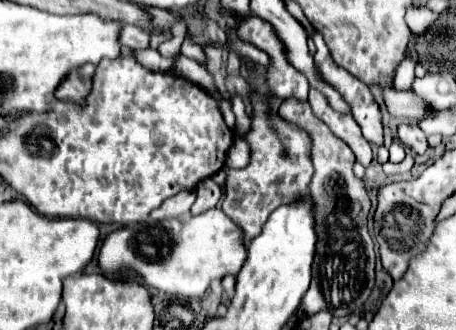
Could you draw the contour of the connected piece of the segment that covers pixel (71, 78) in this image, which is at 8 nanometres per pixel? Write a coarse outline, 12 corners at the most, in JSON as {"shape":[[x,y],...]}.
{"shape":[[92,65],[72,71],[58,99],[82,101],[92,85]]}

